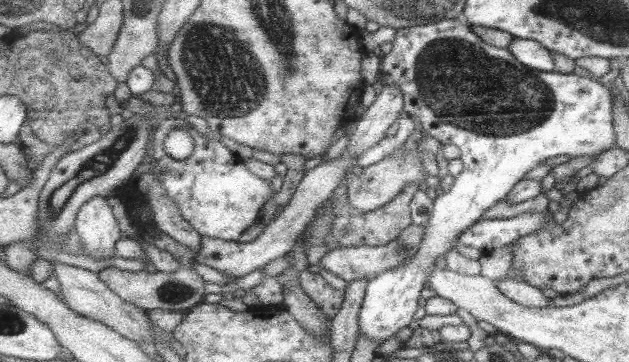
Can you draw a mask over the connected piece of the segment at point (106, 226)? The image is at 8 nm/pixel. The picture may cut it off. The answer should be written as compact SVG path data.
M98 195L87 202L77 218L77 229L82 235L85 247L91 252L90 256L98 260L117 256L116 245L122 238L122 228L107 197Z

